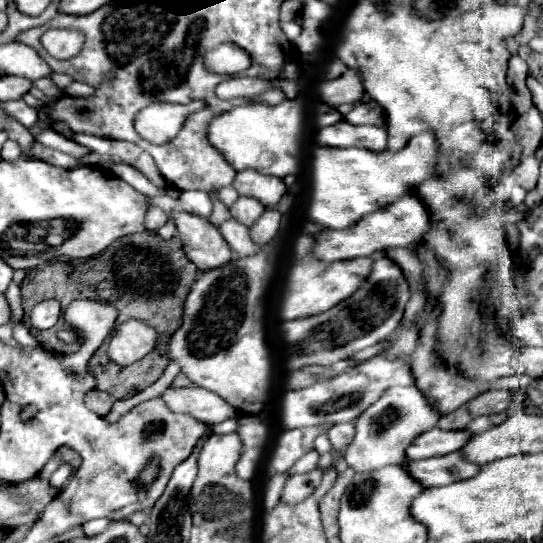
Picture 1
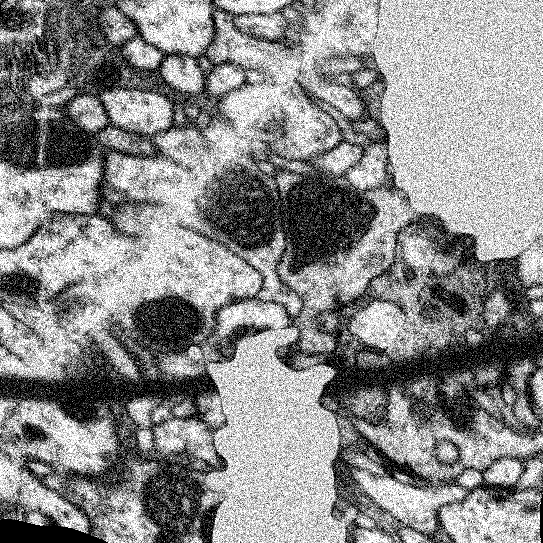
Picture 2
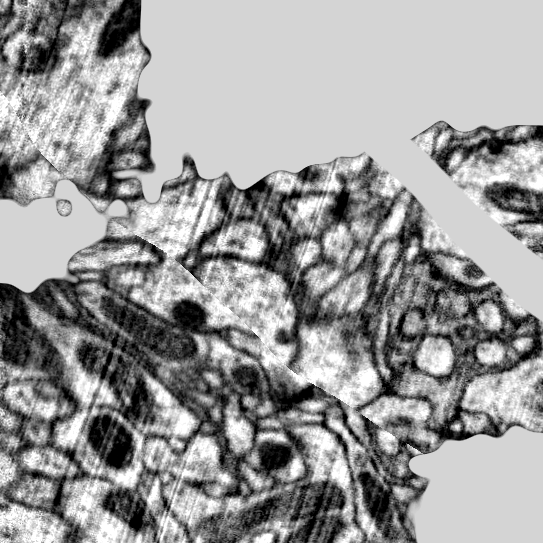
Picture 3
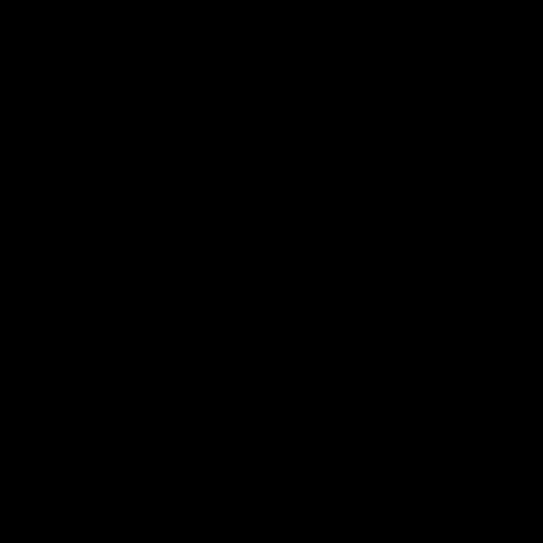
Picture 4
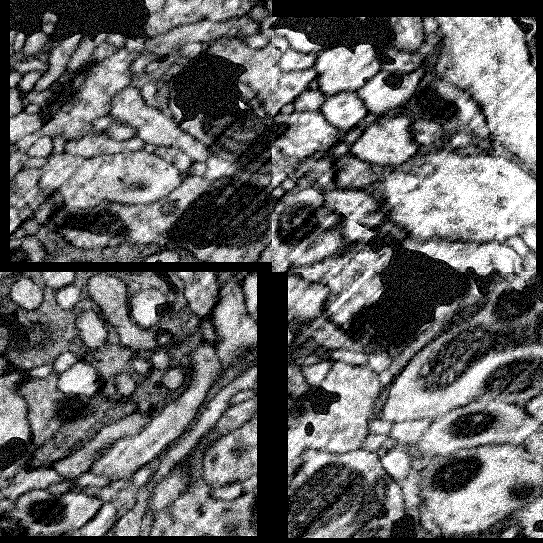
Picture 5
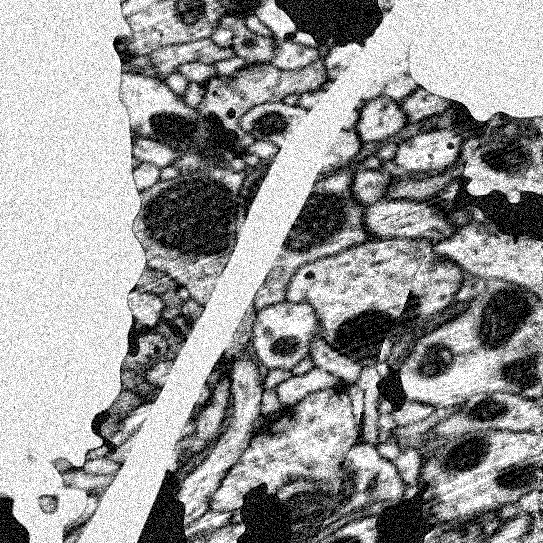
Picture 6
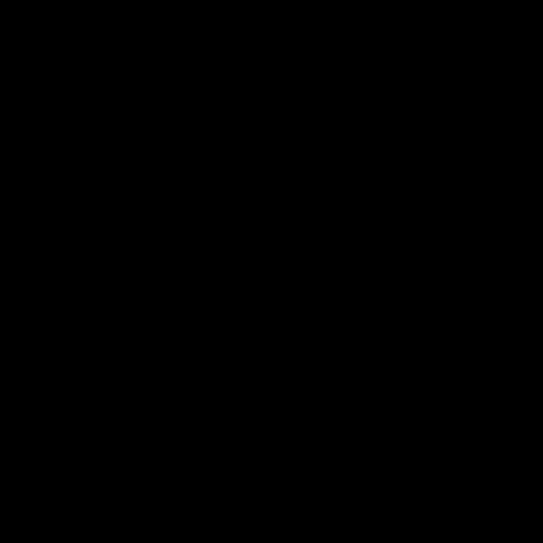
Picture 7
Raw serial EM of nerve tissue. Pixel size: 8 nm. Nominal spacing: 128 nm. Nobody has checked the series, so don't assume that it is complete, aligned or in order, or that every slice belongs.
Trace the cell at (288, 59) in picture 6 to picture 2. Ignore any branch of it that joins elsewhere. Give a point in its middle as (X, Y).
(271, 27)

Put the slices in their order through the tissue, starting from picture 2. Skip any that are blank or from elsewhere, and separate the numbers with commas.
2, 6, 5, 3, 1

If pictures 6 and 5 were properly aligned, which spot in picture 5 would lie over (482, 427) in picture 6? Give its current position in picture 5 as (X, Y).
(493, 434)

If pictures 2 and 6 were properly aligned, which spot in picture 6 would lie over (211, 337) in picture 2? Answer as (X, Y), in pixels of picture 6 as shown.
(338, 343)

